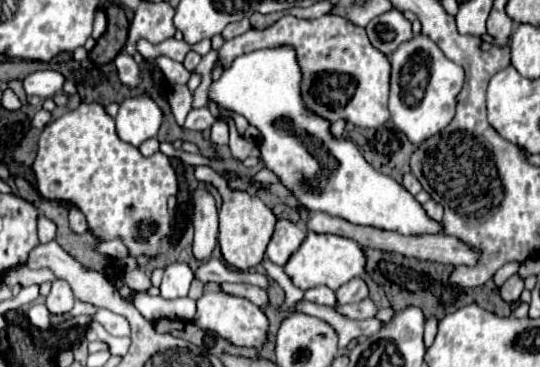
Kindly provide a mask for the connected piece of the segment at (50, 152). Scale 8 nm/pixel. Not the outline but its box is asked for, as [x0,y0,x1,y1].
[33,103,177,257]

